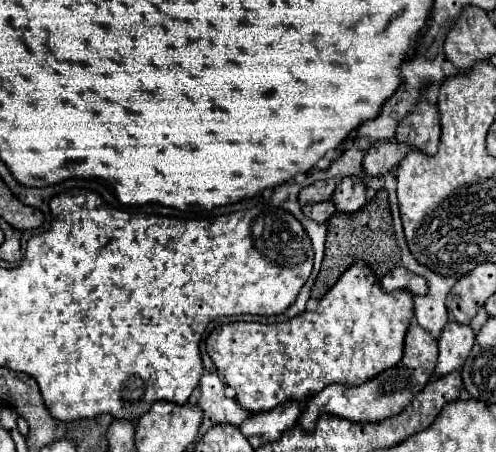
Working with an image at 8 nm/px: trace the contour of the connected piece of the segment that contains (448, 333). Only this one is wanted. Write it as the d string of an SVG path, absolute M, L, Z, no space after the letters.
M451 320L441 330L437 342L439 342L439 360L435 366L435 374L445 376L461 368L461 364L465 362L465 358L473 348L475 332L469 324L457 324L455 320Z

